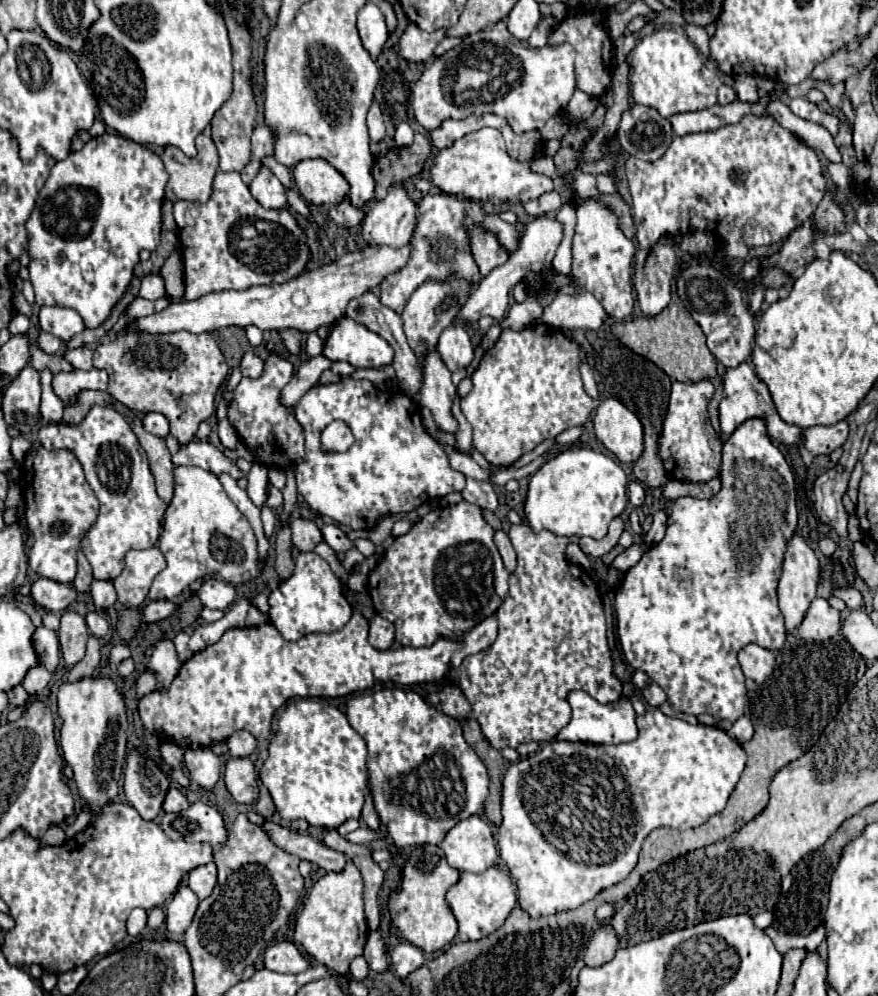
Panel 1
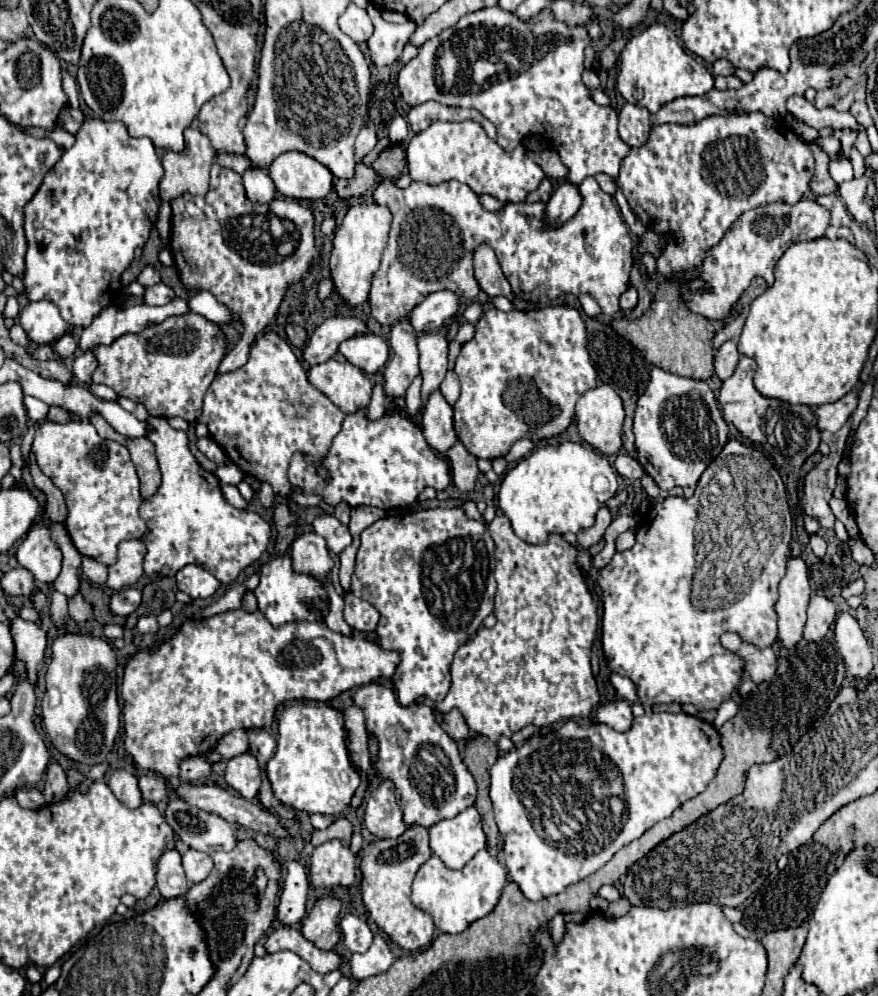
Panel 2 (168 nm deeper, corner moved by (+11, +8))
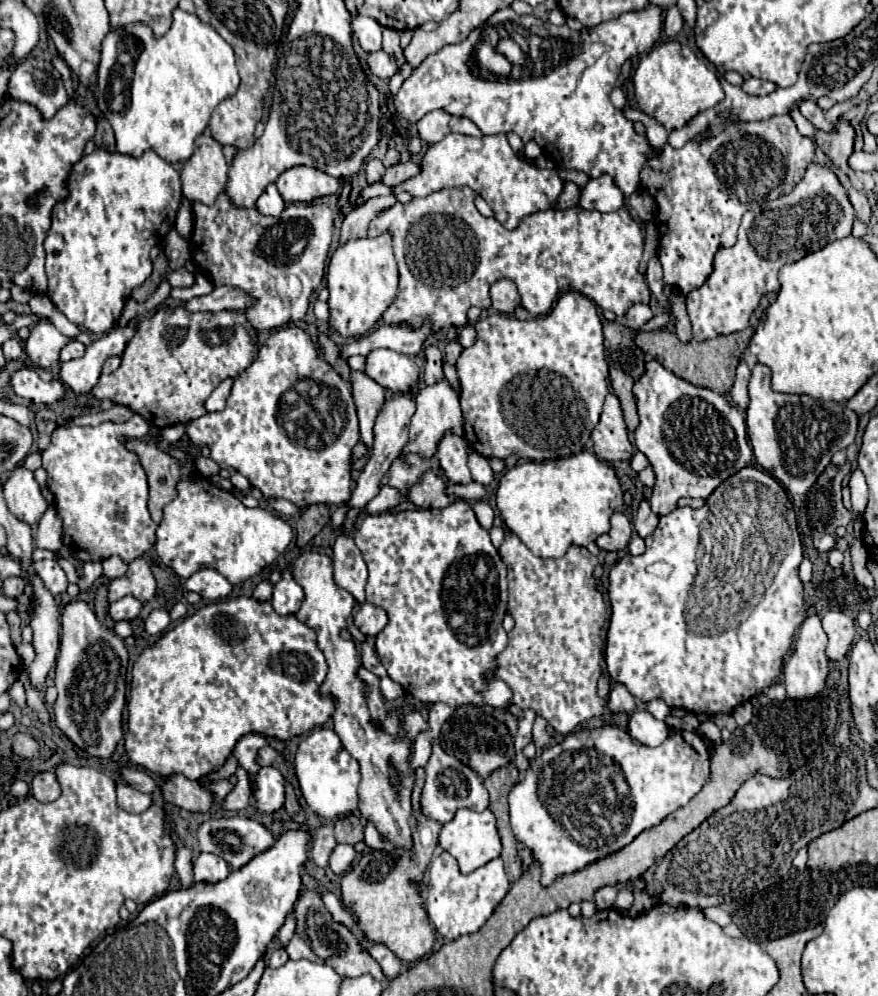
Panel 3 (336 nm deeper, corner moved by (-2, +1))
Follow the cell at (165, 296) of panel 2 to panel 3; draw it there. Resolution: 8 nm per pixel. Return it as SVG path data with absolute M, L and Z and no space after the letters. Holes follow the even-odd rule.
M215 288L207 296L197 296L185 302L185 308L189 312L217 312L217 310L231 310L231 308L243 308L247 300L235 292L235 288Z

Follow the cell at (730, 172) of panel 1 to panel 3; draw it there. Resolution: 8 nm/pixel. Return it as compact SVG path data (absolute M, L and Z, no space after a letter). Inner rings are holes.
M771 116L761 122L727 124L719 134L701 142L689 140L683 148L665 144L663 148L655 150L649 146L639 182L643 190L657 202L657 230L661 236L657 258L661 262L665 282L677 286L675 290L681 290L683 296L701 288L713 272L715 252L735 244L743 214L755 206L789 194L805 176L805 170L809 164L813 164L813 158L813 140L797 132L791 116Z

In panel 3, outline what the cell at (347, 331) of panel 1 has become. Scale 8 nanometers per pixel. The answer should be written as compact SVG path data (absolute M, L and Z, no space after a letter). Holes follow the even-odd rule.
M379 348L367 356L365 374L391 392L409 392L419 376L419 366L405 354Z

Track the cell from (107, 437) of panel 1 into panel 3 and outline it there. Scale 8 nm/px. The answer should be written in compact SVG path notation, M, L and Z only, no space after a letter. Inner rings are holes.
M136 413L125 424L103 422L99 426L57 426L51 434L51 442L41 456L43 468L47 470L47 486L55 496L55 506L63 520L63 544L79 560L101 562L109 556L119 556L125 564L129 564L133 558L145 554L155 544L157 524L151 520L147 510L147 476L137 456L123 446L127 438L146 436L150 426Z

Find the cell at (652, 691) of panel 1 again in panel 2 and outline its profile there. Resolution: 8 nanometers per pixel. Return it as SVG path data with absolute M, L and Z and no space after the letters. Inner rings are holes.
M612 673L612 675L610 675L610 683L612 683L612 687L616 689L616 693L618 693L622 699L626 699L626 701L630 701L630 703L636 703L636 701L638 701L638 697L636 697L636 687L634 687L634 683L632 683L628 677L622 677L622 675Z

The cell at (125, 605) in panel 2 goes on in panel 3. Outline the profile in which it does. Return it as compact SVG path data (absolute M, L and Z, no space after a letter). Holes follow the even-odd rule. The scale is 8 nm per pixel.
M125 596L125 598L121 598L121 600L117 600L109 606L109 614L115 622L119 622L119 620L129 620L131 622L131 620L139 618L141 608L143 608L141 600L133 598L133 596Z

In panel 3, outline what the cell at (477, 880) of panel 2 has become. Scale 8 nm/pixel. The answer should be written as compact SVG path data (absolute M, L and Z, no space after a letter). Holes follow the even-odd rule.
M441 852L429 864L425 908L435 930L447 940L457 940L463 934L477 932L489 920L489 916L493 914L493 910L499 906L499 902L505 898L507 892L509 892L509 878L505 874L501 858L487 862L485 866L477 868L471 874L461 874L457 860L451 854Z

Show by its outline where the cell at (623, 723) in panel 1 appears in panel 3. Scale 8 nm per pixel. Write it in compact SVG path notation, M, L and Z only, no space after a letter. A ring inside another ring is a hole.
M635 710L629 718L627 728L629 734L645 746L659 746L669 732L669 726L665 722L655 720L655 716L647 710Z

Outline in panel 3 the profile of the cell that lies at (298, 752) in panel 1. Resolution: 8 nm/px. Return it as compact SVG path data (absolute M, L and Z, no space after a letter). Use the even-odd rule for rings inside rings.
M317 726L299 742L295 754L295 774L299 780L301 796L305 798L307 806L317 812L317 816L325 820L337 820L357 810L357 788L361 782L359 762L343 748L337 732L331 726Z

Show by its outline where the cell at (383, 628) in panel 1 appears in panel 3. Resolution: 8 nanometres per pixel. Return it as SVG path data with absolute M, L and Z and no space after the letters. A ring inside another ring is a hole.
M363 604L361 610L355 614L355 626L365 636L377 636L387 626L387 622L389 622L387 612L373 604Z

